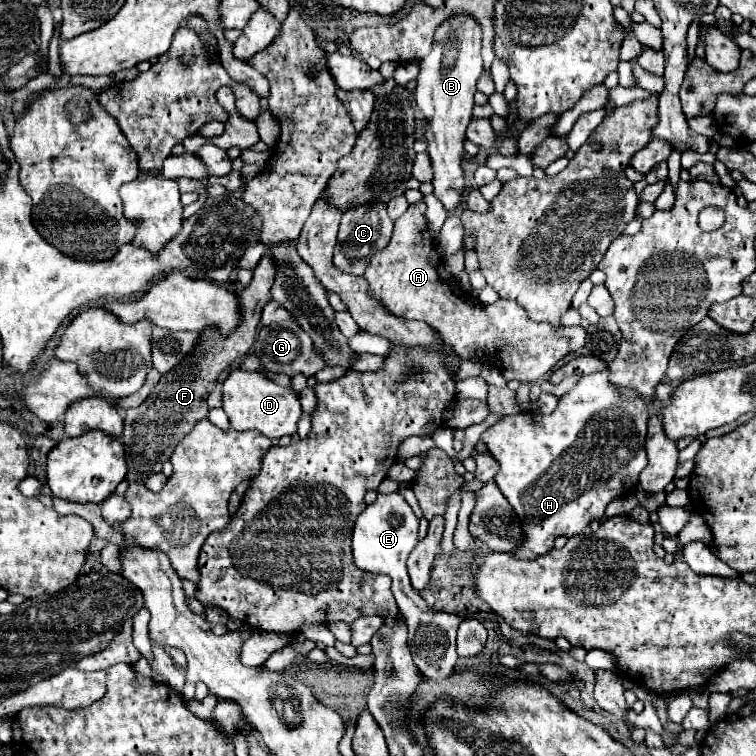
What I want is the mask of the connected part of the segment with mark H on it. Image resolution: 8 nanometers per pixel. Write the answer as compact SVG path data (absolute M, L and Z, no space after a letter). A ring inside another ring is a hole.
M608 369L600 373L592 373L588 377L582 377L580 383L566 395L560 397L558 407L550 415L542 413L520 413L512 417L504 417L494 427L486 429L480 437L480 441L488 447L488 451L500 461L496 461L488 451L472 449L472 459L476 461L476 479L482 483L488 483L496 475L496 485L502 491L502 495L510 501L510 505L516 509L518 517L524 525L526 541L516 551L516 557L532 559L536 555L546 553L552 549L552 543L558 535L578 535L582 533L590 521L598 519L602 521L606 505L626 495L636 483L646 467L646 451L644 451L644 439L646 439L646 425L652 415L662 413L666 405L662 405L658 399L640 397L640 393L632 389L614 387L608 379Z

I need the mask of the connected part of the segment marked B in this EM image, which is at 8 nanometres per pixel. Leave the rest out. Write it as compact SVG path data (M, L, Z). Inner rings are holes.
M456 15L444 21L434 35L434 47L430 55L420 59L418 87L414 91L416 105L424 113L424 141L428 143L428 157L434 171L434 195L440 199L448 213L456 211L464 203L466 181L464 181L464 141L466 127L472 119L476 81L482 75L482 31L480 25L468 15Z

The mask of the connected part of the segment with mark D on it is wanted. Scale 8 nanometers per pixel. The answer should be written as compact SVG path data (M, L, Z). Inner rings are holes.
M240 369L232 371L222 385L222 407L230 419L230 427L236 431L258 429L270 439L294 435L302 413L298 395L292 387L276 383L268 373L244 373Z

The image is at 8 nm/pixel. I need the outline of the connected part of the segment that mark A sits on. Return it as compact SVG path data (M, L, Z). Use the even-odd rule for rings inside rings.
M424 201L412 203L406 213L396 219L390 243L372 257L372 267L368 265L364 273L370 283L370 293L378 295L390 313L426 321L442 333L444 341L450 343L462 359L482 359L496 365L506 381L540 381L564 355L584 345L586 331L582 327L554 329L550 323L530 321L524 309L514 301L500 299L492 305L468 301L458 281L454 283L454 277L444 269L442 257L438 259L424 213Z

